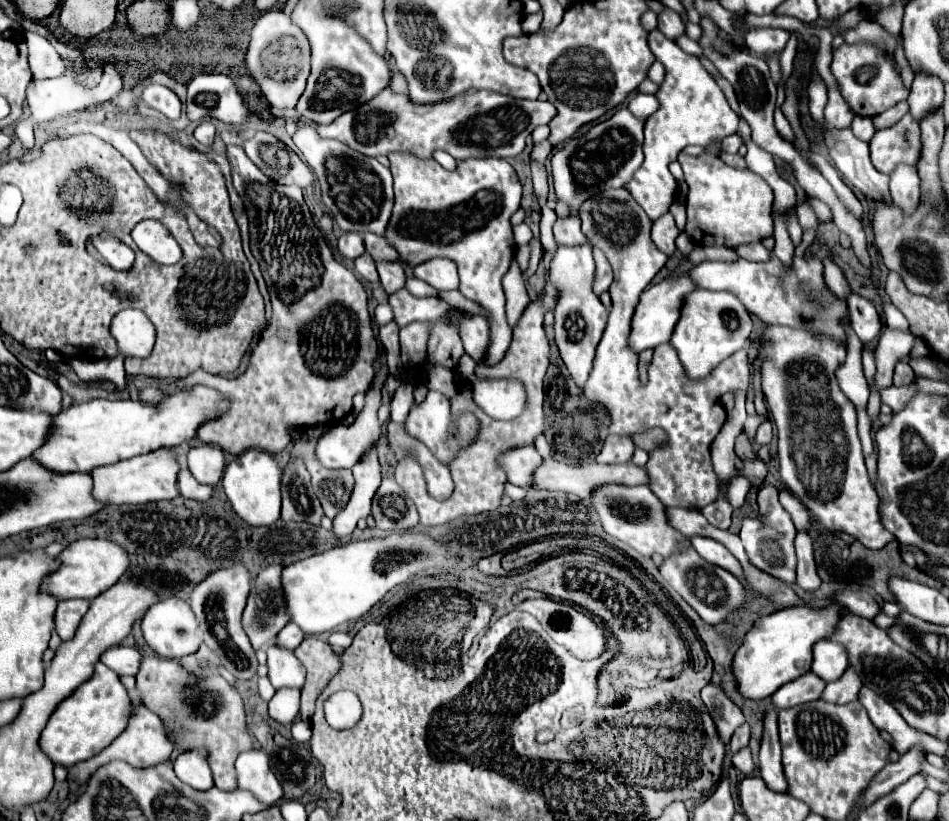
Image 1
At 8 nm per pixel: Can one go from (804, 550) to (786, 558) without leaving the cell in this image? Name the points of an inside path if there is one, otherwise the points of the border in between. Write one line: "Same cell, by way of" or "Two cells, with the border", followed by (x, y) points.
Two cells, with the border (794, 584), (797, 579), (797, 555), (795, 552), (794, 545), (797, 530)

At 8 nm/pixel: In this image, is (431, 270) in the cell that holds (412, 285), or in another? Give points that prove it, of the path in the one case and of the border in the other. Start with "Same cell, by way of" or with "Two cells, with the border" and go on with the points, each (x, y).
Two cells, with the border (410, 275), (413, 275), (414, 277), (421, 279), (423, 282), (429, 283), (432, 287), (435, 287), (435, 290), (438, 290), (439, 292)

